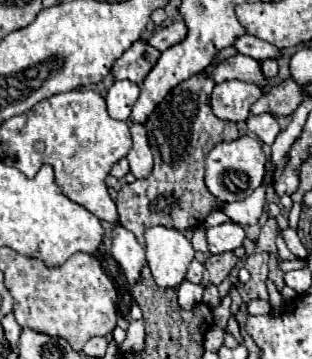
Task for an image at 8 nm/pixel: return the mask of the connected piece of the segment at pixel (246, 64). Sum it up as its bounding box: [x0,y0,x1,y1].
[212,54,268,88]

